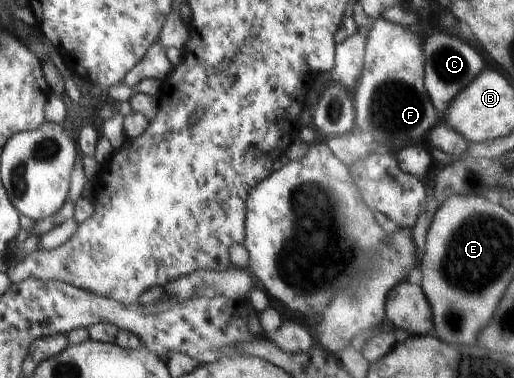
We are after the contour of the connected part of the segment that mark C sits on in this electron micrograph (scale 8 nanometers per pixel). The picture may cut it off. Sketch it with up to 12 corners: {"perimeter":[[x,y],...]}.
{"perimeter":[[443,31],[423,40],[423,85],[437,109],[483,71],[471,46]]}

